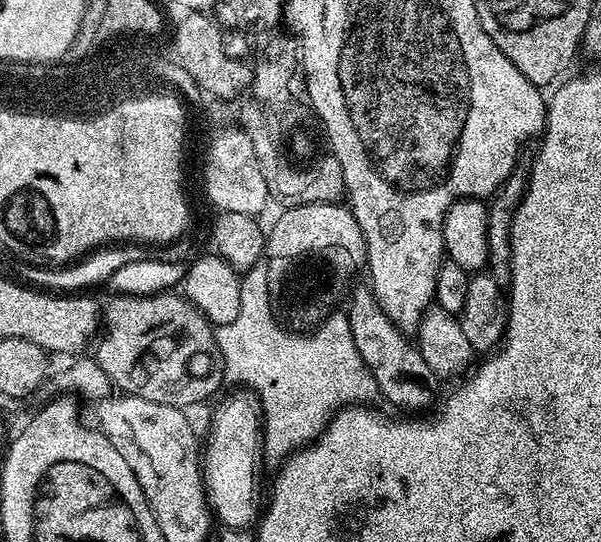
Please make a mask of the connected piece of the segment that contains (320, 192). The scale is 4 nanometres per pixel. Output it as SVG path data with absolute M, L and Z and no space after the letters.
M248 101L244 105L241 104L238 110L239 126L243 132L248 133L252 141L268 194L275 202L277 200L284 207L297 207L313 205L316 202L338 203L343 200L345 196L343 171L334 153L324 151L324 154L318 156L310 165L298 167L290 163L291 156L285 142L283 145L279 133L266 119L265 110L257 102Z

